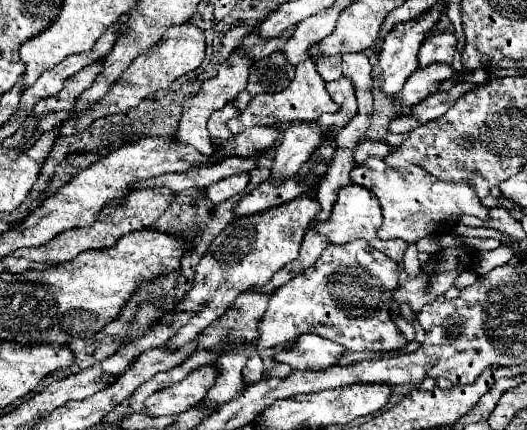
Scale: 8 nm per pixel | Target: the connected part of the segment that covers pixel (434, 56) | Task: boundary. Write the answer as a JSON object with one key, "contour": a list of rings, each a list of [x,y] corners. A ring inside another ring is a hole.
{"contour":[[[453,32],[431,36],[431,40],[425,40],[419,50],[419,68],[427,68],[431,64],[451,64],[453,54],[455,54]]]}

